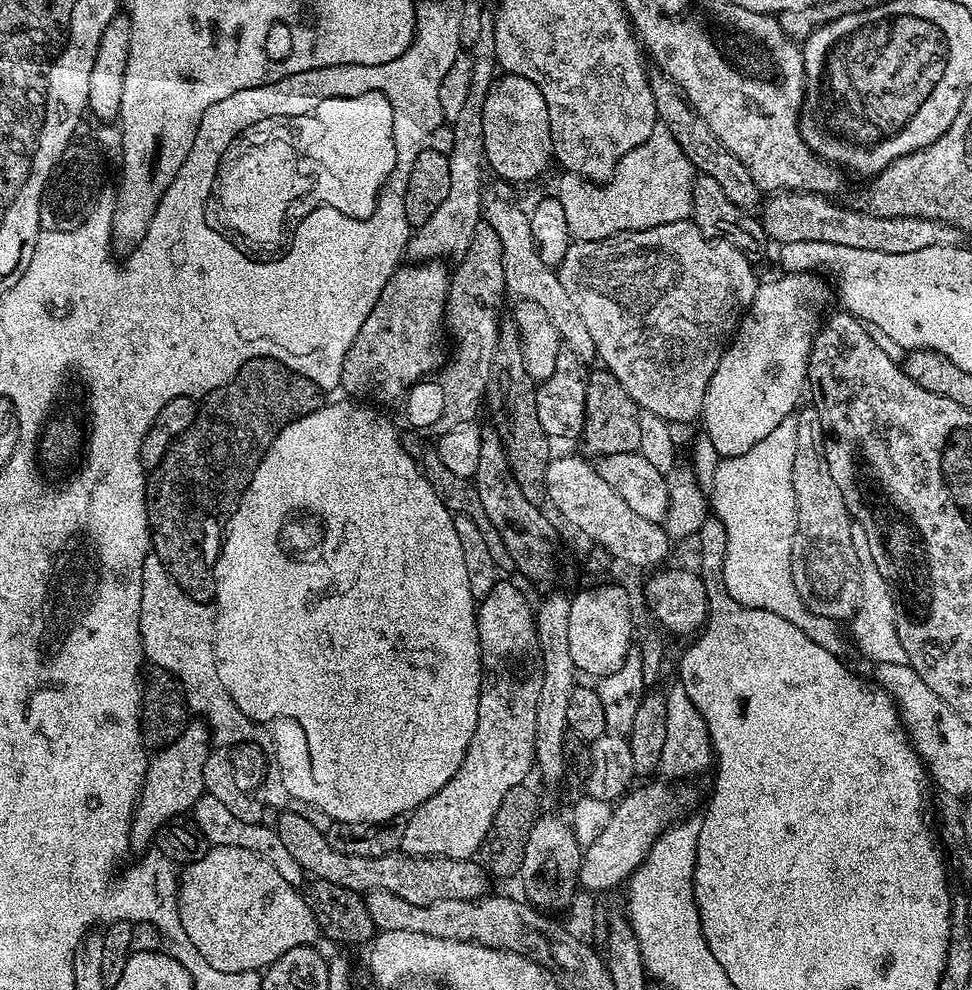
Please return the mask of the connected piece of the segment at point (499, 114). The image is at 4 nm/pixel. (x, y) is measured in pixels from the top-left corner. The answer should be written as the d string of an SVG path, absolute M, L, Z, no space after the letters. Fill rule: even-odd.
M505 73L494 83L483 104L483 144L485 161L502 179L510 182L528 182L538 177L548 164L551 165L552 139L549 132L549 110L546 100L534 82L521 75Z

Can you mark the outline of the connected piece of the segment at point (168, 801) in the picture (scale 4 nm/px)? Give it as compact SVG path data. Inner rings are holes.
M203 723L191 725L190 734L184 736L183 742L178 743L174 748L169 748L144 776L144 784L140 788L140 798L135 806L133 818L133 836L135 841L143 842L148 837L156 835L158 829L177 814L187 813L199 802L200 797L205 795L204 779L202 778L202 766L206 766L206 758L210 751L210 733Z

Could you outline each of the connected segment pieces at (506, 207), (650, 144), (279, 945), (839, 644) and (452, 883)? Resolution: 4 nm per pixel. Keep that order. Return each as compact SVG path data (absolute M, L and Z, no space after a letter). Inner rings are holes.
M492 200L489 204L487 201L486 224L494 230L494 234L498 234L498 242L502 242L502 268L506 274L508 292L514 294L516 300L538 302L538 306L546 310L550 322L554 322L554 330L558 330L567 351L582 361L595 361L597 355L594 337L586 327L582 314L578 314L570 294L566 294L566 286L562 286L559 275L546 266L546 262L542 262L538 246L534 242L534 234L530 230L529 213L525 209L523 212L518 205L511 204L508 200Z
M657 126L642 146L630 150L630 154L623 156L612 174L612 179L603 186L597 186L571 174L561 177L558 199L562 202L562 210L566 210L566 226L570 226L576 240L607 240L610 236L634 232L641 228L673 224L689 219L692 214L694 169L682 147L671 136L670 130L663 126Z
M212 846L198 862L187 865L179 873L180 917L186 928L186 938L214 966L214 970L226 974L260 972L268 968L288 950L304 945L315 945L322 933L314 914L308 910L308 901L301 889L286 882L274 866L262 858L250 854L250 850L238 850L238 846Z
M789 418L783 420L776 429L770 434L766 434L766 438L762 438L750 450L746 450L746 454L741 456L725 456L717 459L715 462L716 469L712 472L712 492L710 488L710 508L714 513L715 519L722 522L722 526L726 528L726 554L724 555L724 585L726 590L740 604L745 604L750 609L762 612L773 612L778 614L778 618L786 618L786 622L792 622L794 626L798 626L798 630L802 630L802 634L806 634L818 646L822 646L822 650L828 650L837 654L843 653L844 640L840 637L841 625L830 618L822 618L818 614L808 611L808 607L802 602L802 598L798 594L798 590L792 581L792 543L794 542L794 534L796 533L796 495L794 494L794 482L792 475L794 474L794 446L796 445L796 422L795 419Z
M284 812L274 822L276 833L307 875L317 880L339 884L344 889L361 894L386 890L414 902L414 906L426 906L436 900L482 900L489 895L489 873L483 863L471 860L455 860L445 856L410 856L399 850L382 854L378 858L346 855L334 850L323 829L313 823L309 815Z

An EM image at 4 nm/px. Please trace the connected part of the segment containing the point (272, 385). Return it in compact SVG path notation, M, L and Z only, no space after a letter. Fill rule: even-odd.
M264 356L246 362L229 384L209 392L190 430L166 450L148 485L151 551L190 598L208 604L216 599L216 560L226 525L254 470L278 434L294 420L322 407L322 390L310 378Z

